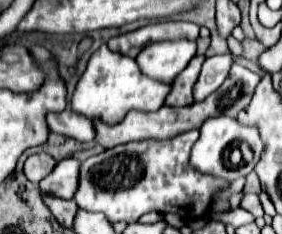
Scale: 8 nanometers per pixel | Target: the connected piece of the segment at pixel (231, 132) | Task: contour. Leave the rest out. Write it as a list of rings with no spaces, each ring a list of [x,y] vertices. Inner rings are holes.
[[[215,117],[215,119],[207,119],[203,123],[203,127],[199,129],[201,131],[201,137],[197,139],[193,151],[191,151],[191,165],[197,167],[199,171],[207,173],[207,175],[215,175],[215,177],[221,177],[221,179],[227,179],[227,181],[235,181],[237,177],[243,177],[247,175],[249,171],[253,171],[255,163],[259,161],[261,153],[263,153],[263,141],[261,141],[261,135],[259,135],[259,129],[257,127],[247,127],[247,125],[241,125],[237,119],[233,117]],[[233,141],[247,141],[253,149],[253,161],[245,167],[239,167],[239,169],[227,169],[225,165],[225,149],[229,143]]]

